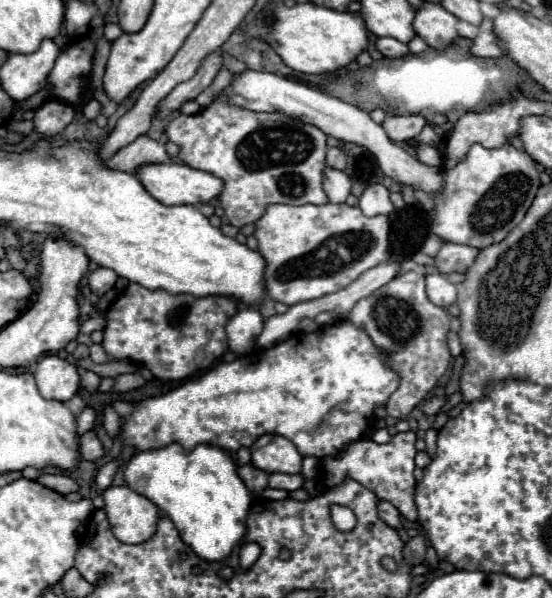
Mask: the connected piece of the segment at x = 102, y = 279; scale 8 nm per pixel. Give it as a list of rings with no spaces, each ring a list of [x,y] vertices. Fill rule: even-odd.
[[[96,268],[96,270],[90,274],[88,284],[90,284],[90,288],[92,288],[94,294],[102,296],[104,292],[108,292],[108,290],[114,286],[116,278],[118,278],[118,276],[116,276],[114,270],[110,270],[110,268]]]

